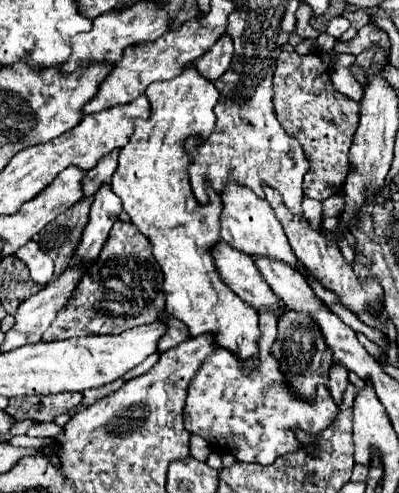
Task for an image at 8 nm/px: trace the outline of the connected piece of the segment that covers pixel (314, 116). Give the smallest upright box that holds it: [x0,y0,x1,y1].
[274,45,360,201]

